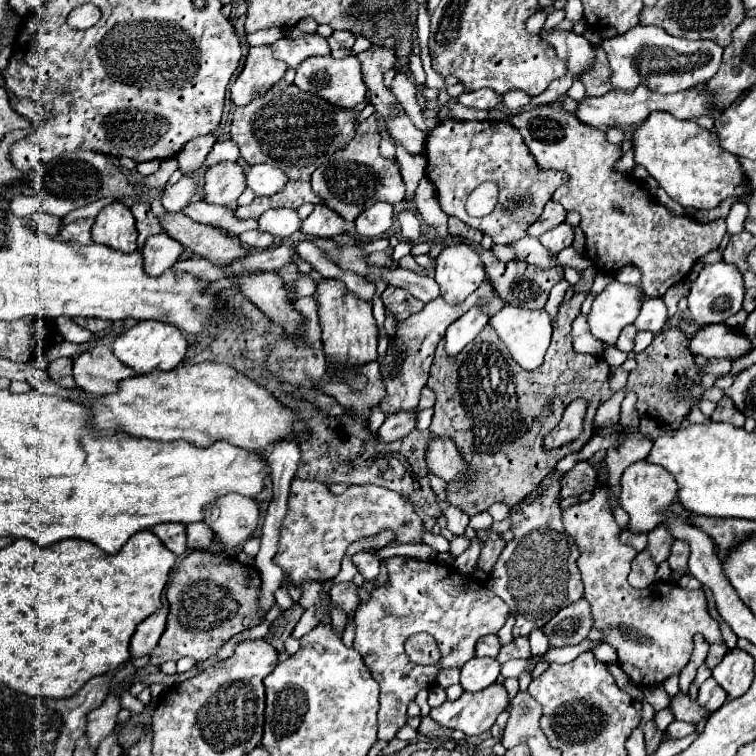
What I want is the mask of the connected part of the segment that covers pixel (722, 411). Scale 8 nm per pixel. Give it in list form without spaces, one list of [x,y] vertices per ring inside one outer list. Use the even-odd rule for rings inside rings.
[[[725,395],[719,403],[717,409],[711,415],[711,421],[723,421],[723,423],[731,423],[735,427],[743,427],[745,423],[745,415],[741,411],[737,411],[737,407],[733,405],[733,401]]]

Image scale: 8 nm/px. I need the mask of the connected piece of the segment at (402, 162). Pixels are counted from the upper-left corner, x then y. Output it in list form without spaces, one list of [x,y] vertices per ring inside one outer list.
[[[395,141],[395,147],[397,147],[397,161],[399,161],[399,167],[401,167],[401,175],[403,175],[403,181],[405,181],[405,187],[407,187],[407,195],[405,199],[411,199],[415,189],[417,189],[417,183],[419,179],[425,175],[425,157],[421,155],[411,155],[409,151],[403,149],[401,141]]]

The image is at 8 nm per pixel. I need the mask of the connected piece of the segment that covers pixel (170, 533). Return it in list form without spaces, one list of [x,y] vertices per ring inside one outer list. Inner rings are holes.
[[[161,523],[151,527],[151,531],[163,541],[163,545],[167,545],[167,549],[177,551],[177,557],[181,557],[187,549],[185,549],[185,525],[177,525],[177,523]]]

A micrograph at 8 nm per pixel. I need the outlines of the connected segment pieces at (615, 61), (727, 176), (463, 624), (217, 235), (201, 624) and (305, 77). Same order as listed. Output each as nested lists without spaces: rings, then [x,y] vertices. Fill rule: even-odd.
[[[637,25],[623,35],[613,39],[603,39],[601,47],[607,53],[607,61],[611,67],[611,85],[613,91],[633,91],[641,83],[659,93],[683,91],[695,85],[703,85],[709,77],[713,77],[721,65],[723,49],[713,41],[689,41],[681,37],[671,37],[665,29],[657,25]]]
[[[653,111],[635,131],[631,137],[633,153],[635,153],[635,165],[643,165],[649,175],[665,189],[665,193],[681,203],[683,207],[695,207],[695,209],[713,209],[717,207],[725,197],[739,197],[745,193],[745,175],[739,167],[739,161],[735,155],[725,153],[719,143],[717,135],[711,131],[699,127],[695,121],[689,119],[675,119],[671,113],[665,111]]]
[[[391,557],[387,561],[387,569],[389,569],[389,583],[385,587],[375,589],[371,593],[369,601],[355,611],[357,629],[355,629],[355,641],[353,641],[353,647],[361,653],[371,675],[381,685],[379,739],[383,739],[383,741],[391,741],[397,735],[397,731],[407,723],[407,713],[405,713],[407,705],[415,699],[415,695],[421,689],[433,687],[435,677],[437,677],[435,667],[415,665],[405,655],[403,643],[407,637],[411,637],[415,633],[433,635],[437,645],[439,645],[439,651],[445,651],[445,667],[463,667],[471,657],[475,657],[477,639],[483,635],[497,633],[509,617],[507,605],[497,595],[493,595],[481,581],[477,581],[477,579],[473,581],[473,577],[469,577],[469,575],[455,573],[453,567],[439,565],[433,561],[417,561],[411,557]]]
[[[167,213],[167,217],[161,221],[165,233],[169,233],[175,241],[179,241],[183,247],[193,249],[199,257],[209,259],[211,263],[223,267],[229,261],[247,255],[245,249],[231,237],[225,237],[221,229],[195,223],[189,217],[181,213]]]
[[[205,551],[189,553],[167,587],[167,629],[157,643],[157,649],[149,655],[149,663],[161,665],[165,661],[179,661],[181,657],[205,661],[207,657],[213,657],[233,635],[255,627],[263,619],[263,613],[257,613],[259,583],[257,569],[241,565],[233,557],[211,555]]]
[[[311,57],[303,61],[301,67],[297,67],[295,75],[295,85],[299,89],[317,93],[325,101],[329,101],[335,107],[343,109],[353,109],[359,105],[365,95],[363,95],[363,79],[361,79],[361,63],[357,57],[345,57],[345,59],[333,59],[333,57]]]

